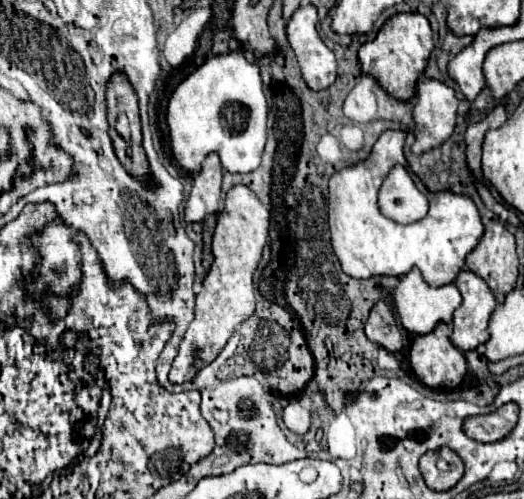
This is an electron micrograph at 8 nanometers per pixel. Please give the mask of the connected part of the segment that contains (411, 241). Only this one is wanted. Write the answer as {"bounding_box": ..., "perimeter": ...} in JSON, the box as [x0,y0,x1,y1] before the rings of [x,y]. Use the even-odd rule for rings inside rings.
{"bounding_box":[328,130,484,286],"perimeter":[[[386,130],[368,160],[344,168],[330,178],[328,196],[328,224],[332,232],[332,248],[340,260],[342,270],[352,278],[370,276],[404,276],[412,268],[422,272],[430,286],[452,284],[466,264],[466,256],[474,250],[484,234],[476,204],[462,194],[454,192],[428,192],[430,210],[414,224],[396,224],[386,218],[378,206],[378,190],[386,174],[394,166],[408,166],[402,146],[406,134]]]}

